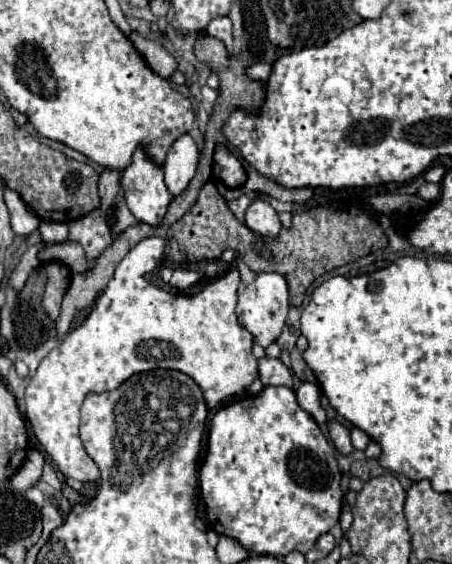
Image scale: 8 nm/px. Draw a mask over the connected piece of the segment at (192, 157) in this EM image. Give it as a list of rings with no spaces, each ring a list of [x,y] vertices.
[[[182,135],[174,141],[164,163],[164,181],[172,197],[178,197],[190,183],[198,165],[198,149],[190,135]]]

